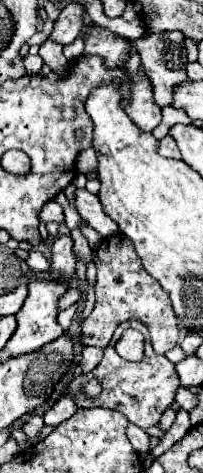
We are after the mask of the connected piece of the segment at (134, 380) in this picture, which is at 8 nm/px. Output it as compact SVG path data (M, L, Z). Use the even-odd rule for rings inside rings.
M125 321L117 327L117 331L113 333L113 339L111 343L105 347L105 355L103 355L103 361L97 365L97 369L93 369L91 373L87 375L79 375L71 381L69 385L69 393L73 395L83 395L83 385L91 379L99 379L103 383L103 387L107 387L107 395L99 395L99 397L89 397L91 399L91 405L93 407L107 407L107 409L115 409L119 413L123 413L129 423L135 423L137 427L141 429L147 429L147 427L153 427L159 423L161 415L173 405L175 401L175 393L179 389L179 377L177 377L177 371L175 371L175 365L165 357L165 355L157 355L153 353L151 349L151 341L149 341L149 331L145 329L145 325L141 325L141 321ZM125 329L137 329L143 333L145 337L145 359L141 363L131 363L131 361L125 361L123 357L117 355L115 351L115 343L123 337Z

